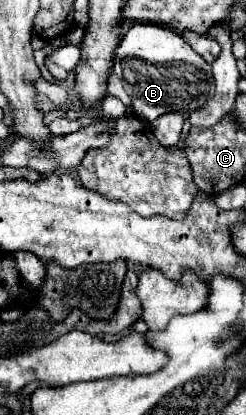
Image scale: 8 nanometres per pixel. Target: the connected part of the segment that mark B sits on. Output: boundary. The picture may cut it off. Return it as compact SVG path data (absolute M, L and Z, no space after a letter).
M137 23L129 27L127 35L123 37L123 47L115 49L113 71L131 85L125 87L125 91L133 99L133 111L149 123L171 111L187 115L203 107L215 93L211 65L199 53L195 53L177 31L157 25Z

